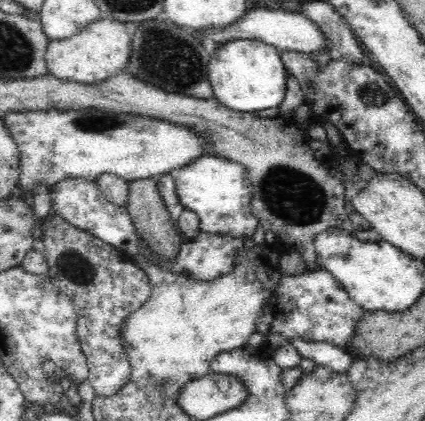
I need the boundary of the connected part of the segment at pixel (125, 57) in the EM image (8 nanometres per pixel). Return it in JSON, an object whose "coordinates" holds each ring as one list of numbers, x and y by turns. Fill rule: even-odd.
{"coordinates":[[102,17,81,27,71,37,49,39,45,59,48,71,57,79,79,80,81,83,97,83,121,74,129,60,129,39,133,35,119,20]]}

